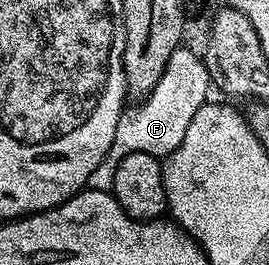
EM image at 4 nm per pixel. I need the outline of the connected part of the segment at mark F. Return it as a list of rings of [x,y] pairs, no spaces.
[[[187,45],[180,46],[169,57],[157,83],[136,106],[139,108],[132,115],[130,112],[120,119],[109,153],[105,153],[101,165],[93,169],[90,190],[110,191],[115,166],[131,153],[149,153],[156,157],[171,155],[185,137],[185,129],[189,129],[189,121],[193,121],[197,109],[208,102],[207,89],[209,90],[209,78],[204,60],[198,54],[195,56]]]

